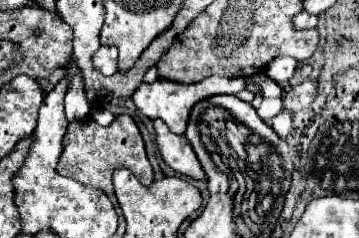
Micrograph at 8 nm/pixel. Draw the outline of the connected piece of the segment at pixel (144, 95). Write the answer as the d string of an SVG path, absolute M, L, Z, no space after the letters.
M209 76L201 82L195 84L179 84L179 82L171 82L171 80L157 80L153 84L141 84L139 90L133 94L133 102L135 106L151 120L159 118L163 120L171 132L175 134L183 134L191 116L191 110L197 102L207 100L215 94L237 94L241 90L245 90L247 82L245 78L225 78L225 76Z

